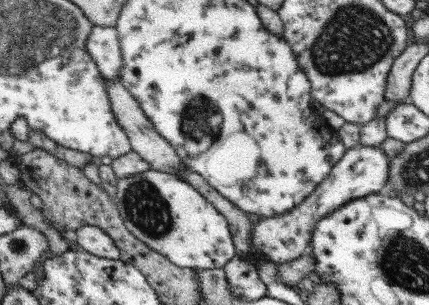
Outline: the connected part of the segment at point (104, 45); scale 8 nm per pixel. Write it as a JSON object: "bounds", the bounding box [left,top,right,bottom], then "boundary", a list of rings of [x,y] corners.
{"bounds":[86,26,122,82],"boundary":[[[94,26],[86,39],[86,51],[108,81],[119,82],[122,71],[122,54],[116,27]]]}

